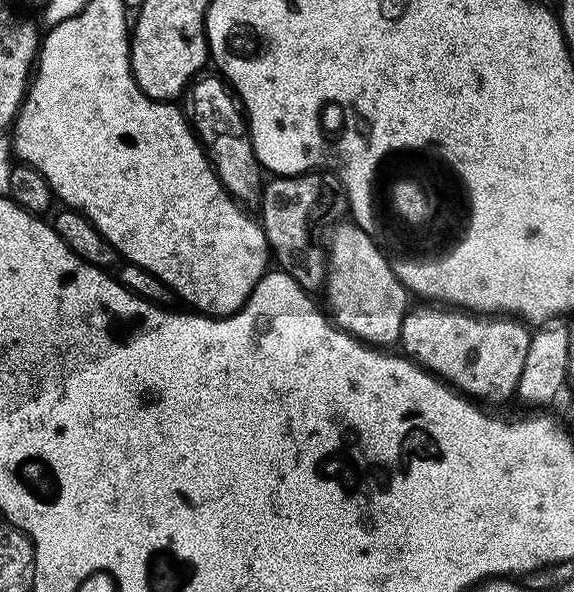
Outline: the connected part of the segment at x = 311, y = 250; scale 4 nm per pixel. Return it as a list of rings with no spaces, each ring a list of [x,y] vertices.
[[[316,169],[304,175],[281,175],[266,180],[261,192],[263,215],[261,226],[270,254],[277,262],[278,270],[289,273],[297,285],[309,293],[322,292],[327,282],[327,252],[315,244],[311,230],[315,227],[315,218],[319,215],[323,203],[343,203],[345,192],[343,182],[329,171]]]

